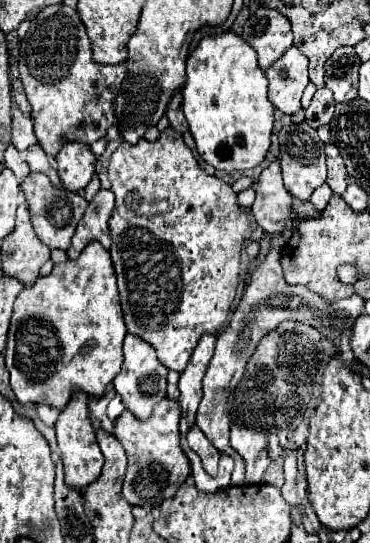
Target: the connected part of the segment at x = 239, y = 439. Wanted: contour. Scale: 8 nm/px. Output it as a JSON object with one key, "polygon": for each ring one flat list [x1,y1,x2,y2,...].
{"polygon":[[232,425,230,445,246,463,246,483,258,483,266,467,270,465,270,457,266,451,266,435,240,425]]}

